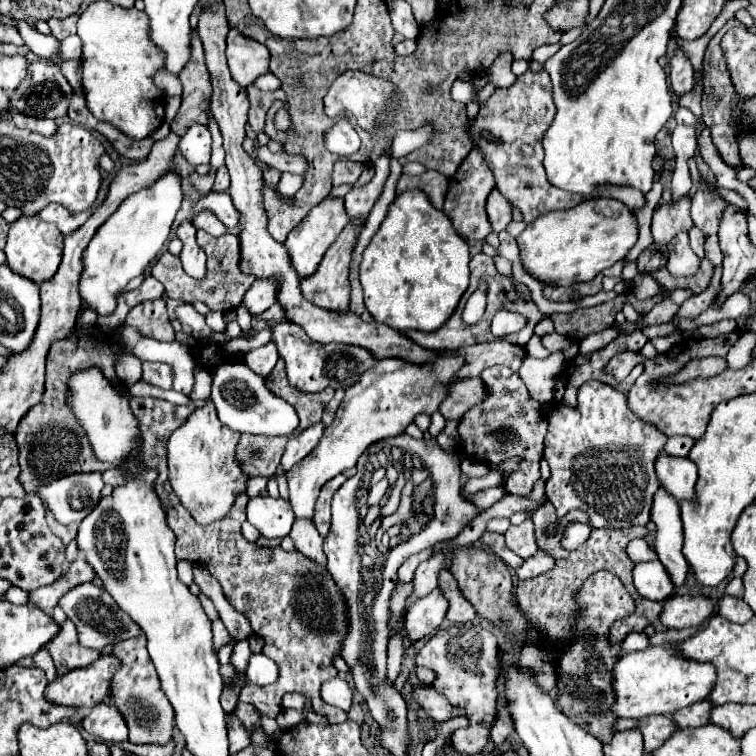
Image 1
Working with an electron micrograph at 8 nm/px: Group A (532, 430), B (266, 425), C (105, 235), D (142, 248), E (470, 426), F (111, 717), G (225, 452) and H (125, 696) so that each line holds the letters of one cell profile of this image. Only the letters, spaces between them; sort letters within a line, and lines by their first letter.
A E
B
C D
F
G
H

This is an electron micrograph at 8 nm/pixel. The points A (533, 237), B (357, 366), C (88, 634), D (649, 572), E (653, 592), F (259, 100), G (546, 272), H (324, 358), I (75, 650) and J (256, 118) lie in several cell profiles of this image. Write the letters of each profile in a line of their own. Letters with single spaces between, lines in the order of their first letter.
A G
B H
C
D E
F J
I

